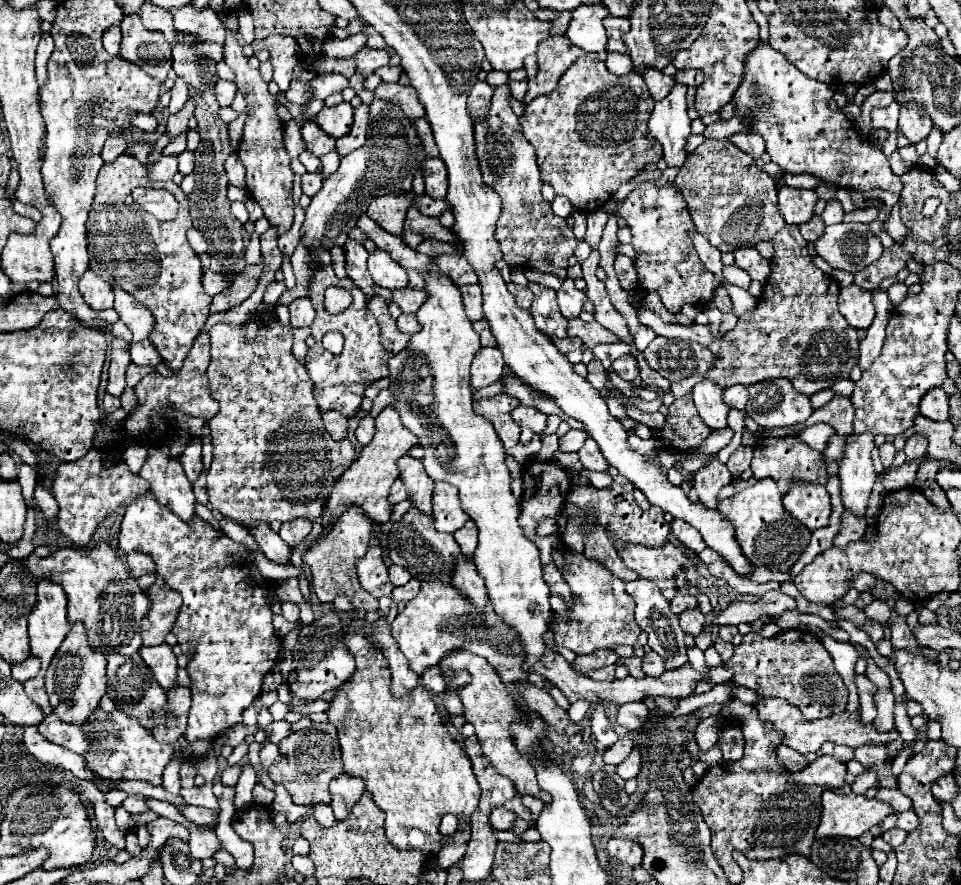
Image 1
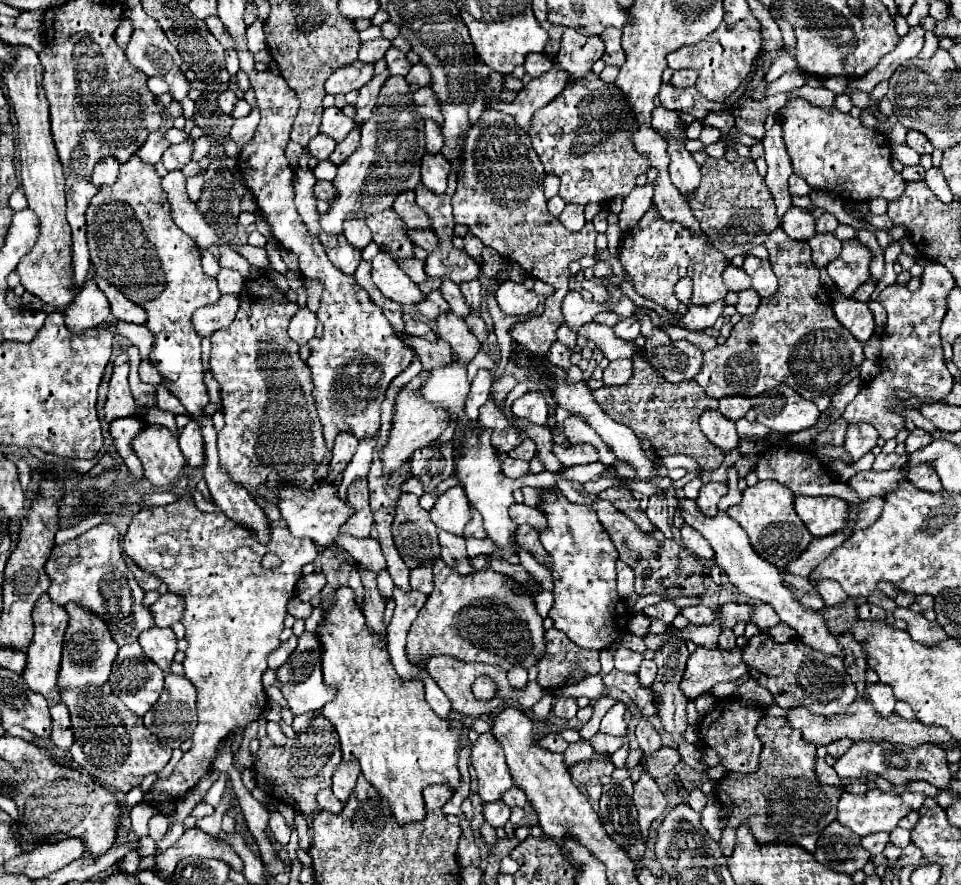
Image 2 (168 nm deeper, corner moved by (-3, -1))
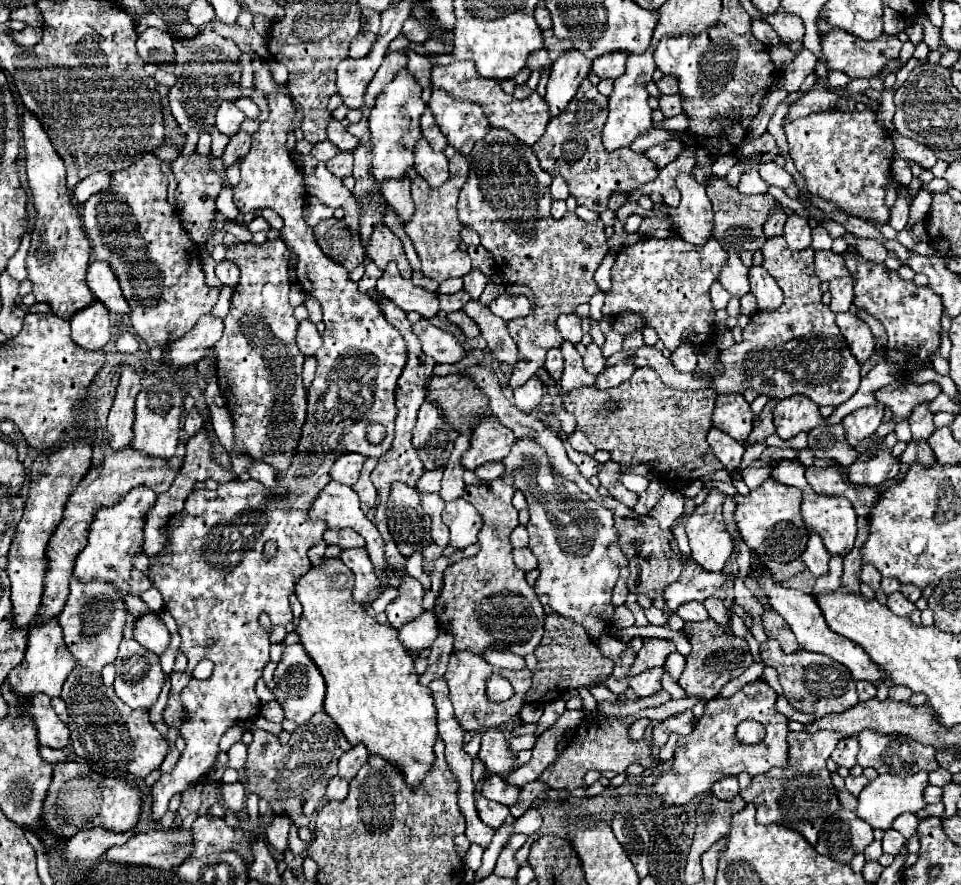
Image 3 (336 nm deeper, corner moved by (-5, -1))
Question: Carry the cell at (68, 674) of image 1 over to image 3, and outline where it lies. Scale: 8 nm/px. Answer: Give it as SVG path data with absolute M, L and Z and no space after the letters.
M71 576L69 600L59 614L59 624L63 628L63 638L69 652L75 656L77 664L89 668L89 672L101 672L105 664L115 662L119 642L123 638L125 626L125 604L121 592L111 582L91 580L81 582L77 576Z

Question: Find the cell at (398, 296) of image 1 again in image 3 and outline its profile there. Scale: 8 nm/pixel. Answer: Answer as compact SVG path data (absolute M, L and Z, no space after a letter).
M461 290L461 292L457 292L457 294L443 294L443 296L439 296L439 302L441 302L441 312L439 312L439 316L441 318L445 318L445 314L449 314L449 312L457 312L457 310L461 310L467 302L469 302L469 294L465 292L465 290Z

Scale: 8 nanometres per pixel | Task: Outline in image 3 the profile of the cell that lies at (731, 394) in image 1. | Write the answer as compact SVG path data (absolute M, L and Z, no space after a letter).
M725 392L717 396L711 424L713 428L733 436L739 444L745 444L753 428L753 416L755 414L749 408L749 402L741 394Z

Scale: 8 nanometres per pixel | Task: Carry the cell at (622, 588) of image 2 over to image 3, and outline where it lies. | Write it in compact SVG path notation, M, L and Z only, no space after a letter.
M623 574L623 576L617 580L615 588L613 588L613 598L611 598L611 604L613 604L613 606L621 606L621 604L625 602L627 594L629 594L629 590L627 590L627 576Z

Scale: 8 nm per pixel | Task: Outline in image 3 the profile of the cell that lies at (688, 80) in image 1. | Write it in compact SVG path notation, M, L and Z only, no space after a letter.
M663 76L657 82L657 88L661 94L677 94L677 80L673 80L673 76Z

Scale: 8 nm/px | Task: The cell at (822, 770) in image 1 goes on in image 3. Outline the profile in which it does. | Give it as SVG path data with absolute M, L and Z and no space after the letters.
M863 730L859 734L859 756L857 762L861 768L875 768L879 774L893 774L893 776L901 776L907 778L919 770L927 770L933 772L939 768L937 760L935 760L935 748L927 748L921 742L905 736L905 734L881 734L875 730Z

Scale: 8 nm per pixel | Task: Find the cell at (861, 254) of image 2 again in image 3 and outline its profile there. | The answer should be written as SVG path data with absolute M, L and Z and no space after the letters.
M837 278L829 282L829 292L833 296L829 308L831 312L839 314L839 312L847 312L851 302L853 302L853 278Z

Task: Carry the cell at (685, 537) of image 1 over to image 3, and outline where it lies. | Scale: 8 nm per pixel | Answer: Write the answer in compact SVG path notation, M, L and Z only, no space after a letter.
M723 492L721 498L707 498L701 506L695 508L695 512L685 524L691 556L701 568L709 572L723 570L725 562L733 554L733 540L721 516L723 502Z

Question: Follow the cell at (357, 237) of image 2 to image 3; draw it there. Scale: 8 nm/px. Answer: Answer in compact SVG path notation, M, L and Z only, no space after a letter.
M319 164L315 172L305 176L307 192L315 198L319 198L323 204L343 204L345 210L345 224L357 232L359 216L357 216L357 202L353 200L351 192L343 186L339 178L333 178L333 174L325 168L325 164Z

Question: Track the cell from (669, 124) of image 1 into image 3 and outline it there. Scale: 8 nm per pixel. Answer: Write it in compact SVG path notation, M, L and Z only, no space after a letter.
M679 174L677 188L681 190L681 204L669 210L673 230L685 242L703 246L713 238L713 210L705 194L705 184L693 184L693 174Z

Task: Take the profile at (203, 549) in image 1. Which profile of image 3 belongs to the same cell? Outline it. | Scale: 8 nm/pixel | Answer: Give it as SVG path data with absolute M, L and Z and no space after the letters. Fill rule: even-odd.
M279 92L279 96L269 94L267 96L271 114L269 118L259 126L259 130L253 134L253 144L249 154L241 162L241 180L233 188L233 202L235 206L247 214L255 210L271 208L275 210L285 226L281 230L283 240L287 248L297 252L297 280L301 288L319 300L323 310L323 322L325 322L325 334L323 334L323 348L317 352L317 372L315 380L307 392L307 418L301 430L299 444L295 448L291 466L283 472L277 472L277 488L249 488L249 480L233 480L227 484L221 484L217 490L195 490L187 502L183 516L175 516L169 520L165 534L169 538L169 544L165 546L165 552L151 558L151 580L153 586L159 588L165 600L165 610L169 610L177 622L177 632L181 636L181 652L187 656L189 664L185 672L189 674L189 684L181 692L183 702L183 722L179 732L185 738L185 750L173 768L169 776L161 776L153 786L153 820L159 822L161 816L169 810L169 800L173 794L185 792L185 788L197 780L201 780L215 764L217 752L219 752L219 740L225 734L227 728L251 720L259 714L259 698L255 694L255 682L261 678L263 668L269 662L269 632L261 628L259 616L265 612L271 618L273 626L289 624L293 622L289 596L293 594L295 580L305 572L305 568L311 566L307 550L323 540L323 532L327 528L325 520L311 522L307 516L313 500L319 496L319 492L331 482L329 470L333 462L347 452L359 452L365 458L381 458L395 436L395 386L397 378L401 376L401 368L405 366L405 342L401 340L401 334L385 320L381 306L367 294L361 294L357 290L357 284L349 280L349 272L341 266L329 260L321 248L315 242L313 228L305 224L303 220L303 202L307 196L303 174L299 174L299 168L295 160L291 158L287 150L287 134L289 126L295 116L295 108L289 96ZM371 356L371 358L367 358ZM331 388L339 388L339 392L333 396ZM371 422L379 422L387 426L387 436L381 444L369 444L365 436L365 428ZM267 540L277 542L277 552L273 556L263 554L263 546ZM213 640L213 644L211 644ZM209 658L215 664L215 670L211 678L197 680L193 678L193 668L203 660Z

